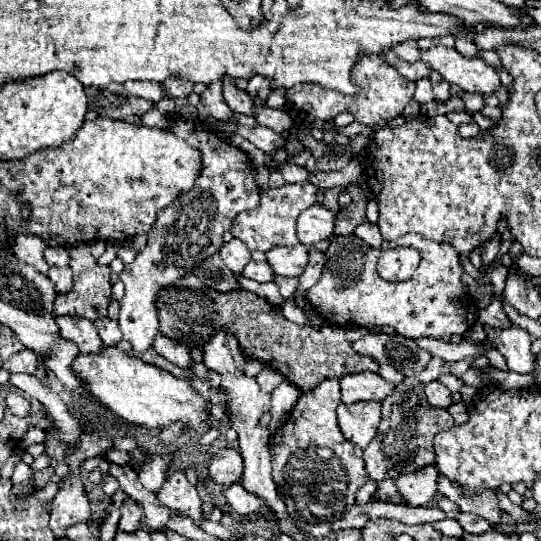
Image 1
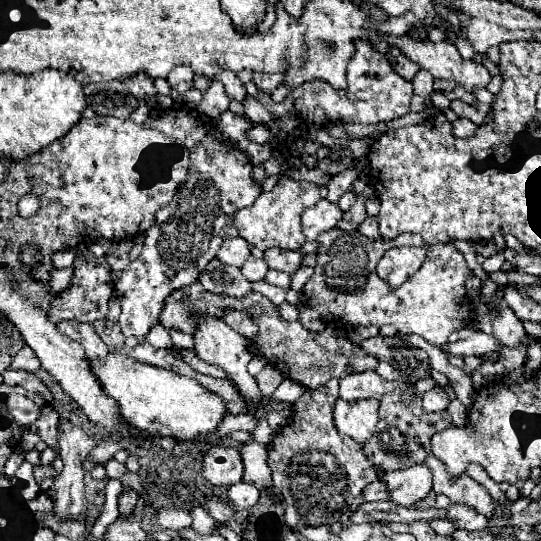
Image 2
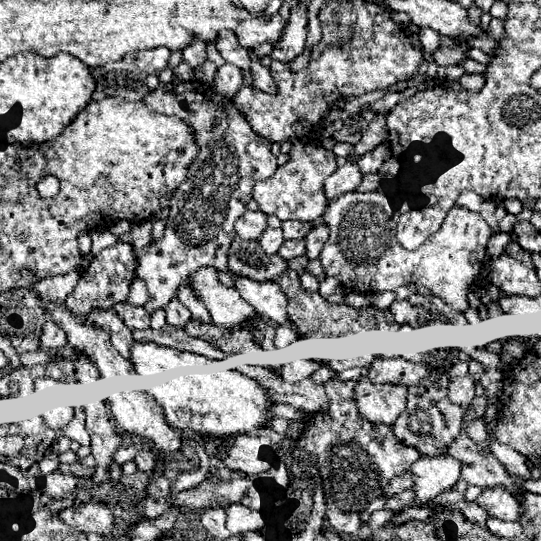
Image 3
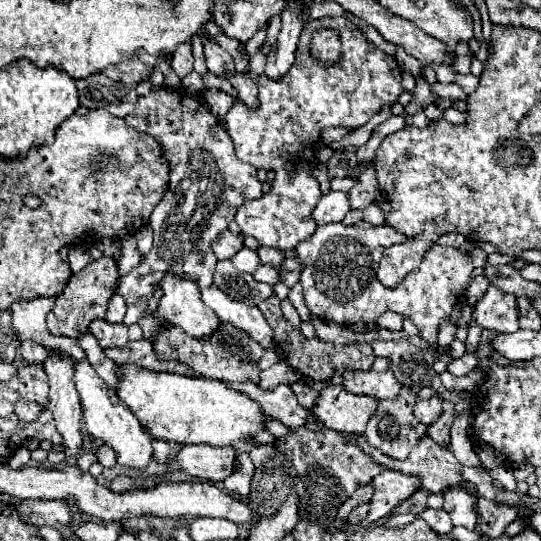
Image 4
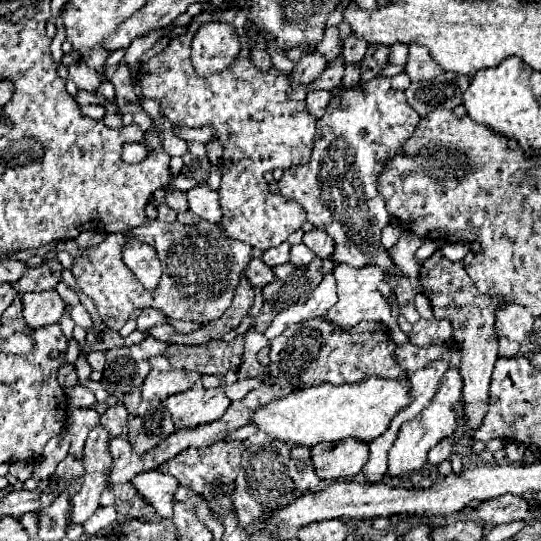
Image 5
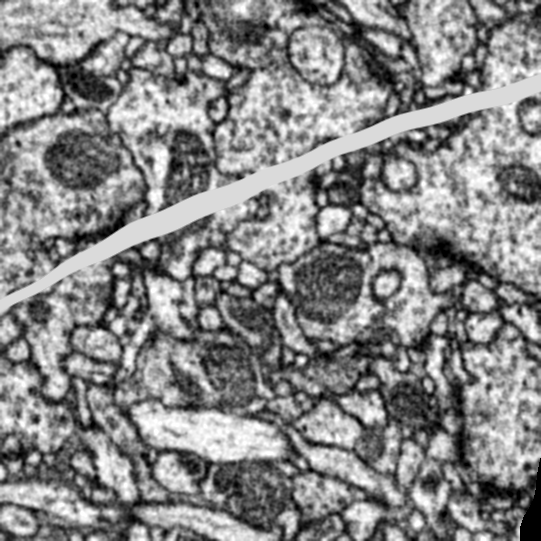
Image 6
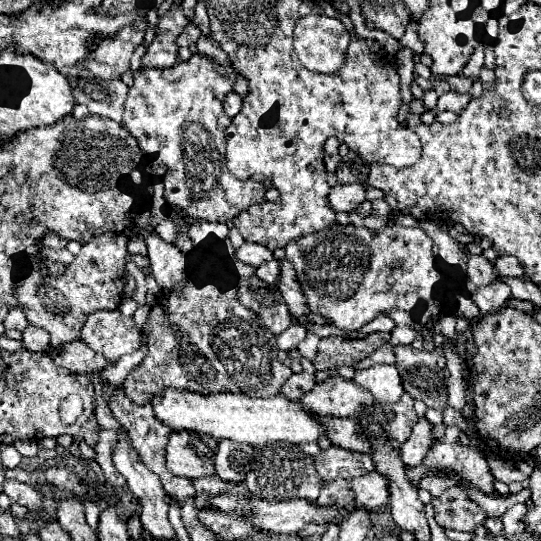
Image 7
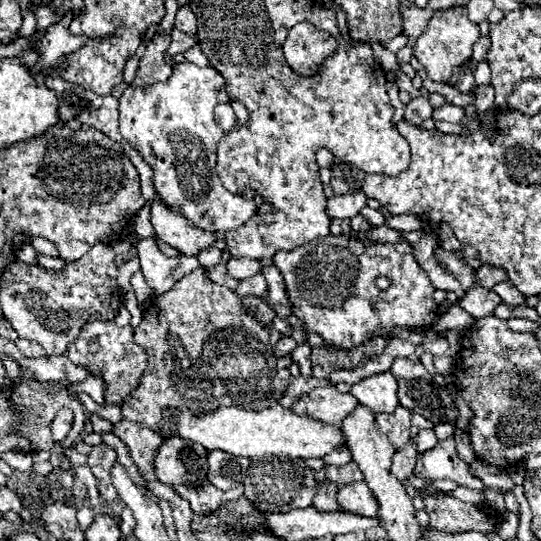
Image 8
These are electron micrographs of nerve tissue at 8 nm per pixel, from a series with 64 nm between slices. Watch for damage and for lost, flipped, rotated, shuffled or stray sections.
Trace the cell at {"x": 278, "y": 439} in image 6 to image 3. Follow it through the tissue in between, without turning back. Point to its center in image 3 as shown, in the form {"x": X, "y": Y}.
{"x": 210, "y": 401}

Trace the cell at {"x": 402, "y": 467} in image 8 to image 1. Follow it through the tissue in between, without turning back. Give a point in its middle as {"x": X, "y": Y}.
{"x": 439, "y": 396}

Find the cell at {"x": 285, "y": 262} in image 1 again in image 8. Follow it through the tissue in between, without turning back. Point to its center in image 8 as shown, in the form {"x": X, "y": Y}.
{"x": 240, "y": 268}

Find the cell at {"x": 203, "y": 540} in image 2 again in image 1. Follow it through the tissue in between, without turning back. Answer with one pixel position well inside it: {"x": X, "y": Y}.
{"x": 184, "y": 526}

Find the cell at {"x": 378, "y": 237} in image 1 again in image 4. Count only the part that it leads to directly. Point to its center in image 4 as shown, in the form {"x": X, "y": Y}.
{"x": 373, "y": 215}

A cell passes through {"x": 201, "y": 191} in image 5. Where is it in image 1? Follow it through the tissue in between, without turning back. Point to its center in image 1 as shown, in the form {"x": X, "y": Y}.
{"x": 316, "y": 223}

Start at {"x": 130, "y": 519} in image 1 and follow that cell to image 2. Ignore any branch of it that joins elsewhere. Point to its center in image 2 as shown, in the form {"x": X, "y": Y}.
{"x": 128, "y": 502}

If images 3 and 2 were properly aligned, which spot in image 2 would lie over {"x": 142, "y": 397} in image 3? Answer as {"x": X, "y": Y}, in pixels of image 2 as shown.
{"x": 113, "y": 402}

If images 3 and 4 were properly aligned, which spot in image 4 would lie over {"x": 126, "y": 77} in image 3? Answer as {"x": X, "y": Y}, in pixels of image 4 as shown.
{"x": 113, "y": 93}

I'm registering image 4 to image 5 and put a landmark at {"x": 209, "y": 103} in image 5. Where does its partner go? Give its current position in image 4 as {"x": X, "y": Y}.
{"x": 331, "y": 103}

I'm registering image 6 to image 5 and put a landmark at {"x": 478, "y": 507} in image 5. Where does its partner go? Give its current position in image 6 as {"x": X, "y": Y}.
{"x": 46, "y": 524}

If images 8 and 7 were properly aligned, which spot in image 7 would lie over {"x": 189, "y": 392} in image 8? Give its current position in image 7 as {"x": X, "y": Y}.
{"x": 196, "y": 379}

